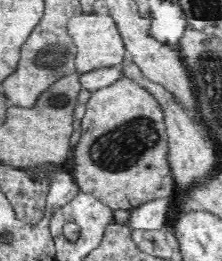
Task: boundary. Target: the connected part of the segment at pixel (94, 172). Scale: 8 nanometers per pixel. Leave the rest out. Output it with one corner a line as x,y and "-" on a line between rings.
120,78
106,87
92,91
86,113
80,119
80,139
72,151
73,178
80,191
96,196
104,205
116,209
129,210
131,207
150,200
172,198
178,189
169,166
168,140
160,104
152,98
139,83
130,78

